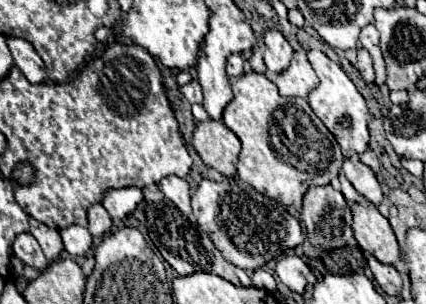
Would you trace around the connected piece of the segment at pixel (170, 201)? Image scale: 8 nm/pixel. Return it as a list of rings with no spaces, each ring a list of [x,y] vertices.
[[[169,175],[163,177],[159,181],[159,185],[147,185],[143,187],[143,207],[145,207],[145,217],[147,217],[147,229],[149,229],[149,237],[155,243],[155,247],[159,249],[159,253],[163,255],[163,259],[179,273],[179,275],[191,275],[197,271],[207,271],[207,273],[215,273],[227,281],[231,281],[233,285],[253,285],[247,271],[231,265],[229,261],[223,259],[223,255],[215,249],[215,245],[211,243],[211,239],[207,237],[207,233],[203,233],[203,229],[199,229],[193,213],[191,213],[191,191],[189,191],[189,183],[181,177]]]

